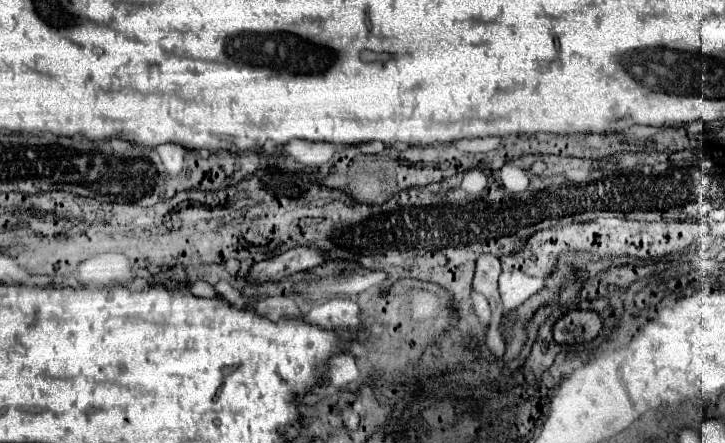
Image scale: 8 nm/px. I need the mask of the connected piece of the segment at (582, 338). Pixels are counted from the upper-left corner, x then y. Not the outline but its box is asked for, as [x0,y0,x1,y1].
[553,311,601,345]

